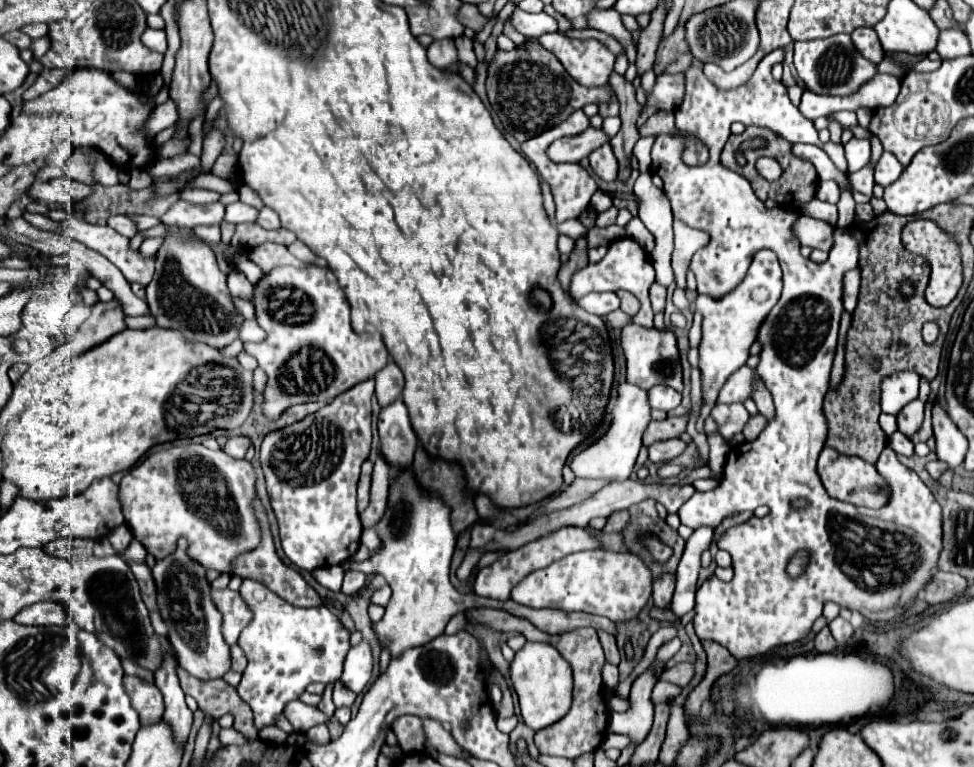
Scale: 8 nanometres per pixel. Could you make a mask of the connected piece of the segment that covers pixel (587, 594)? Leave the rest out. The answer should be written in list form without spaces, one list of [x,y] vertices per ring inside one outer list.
[[[585,550],[569,554],[547,568],[533,570],[513,590],[511,600],[529,608],[559,608],[565,612],[581,610],[607,616],[613,622],[635,618],[651,596],[651,572],[629,552]]]

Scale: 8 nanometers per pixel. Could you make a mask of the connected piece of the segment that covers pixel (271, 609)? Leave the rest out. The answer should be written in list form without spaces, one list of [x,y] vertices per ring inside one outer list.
[[[243,580],[239,592],[253,618],[237,642],[249,660],[237,692],[251,706],[255,728],[261,730],[275,726],[285,706],[299,700],[311,682],[329,684],[341,678],[343,662],[351,648],[351,632],[325,604],[313,608],[293,606],[255,580]]]

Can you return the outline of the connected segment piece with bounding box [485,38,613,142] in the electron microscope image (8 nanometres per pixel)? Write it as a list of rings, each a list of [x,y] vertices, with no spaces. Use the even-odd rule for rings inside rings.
[[[527,38],[525,46],[515,48],[511,52],[499,50],[499,54],[493,56],[487,70],[487,96],[491,102],[491,108],[501,118],[503,128],[513,134],[517,142],[525,142],[557,124],[561,124],[565,118],[569,118],[575,110],[583,108],[589,102],[595,104],[609,104],[613,98],[613,88],[609,84],[599,88],[585,88],[579,82],[575,82],[563,68],[563,64],[545,50],[537,38]]]

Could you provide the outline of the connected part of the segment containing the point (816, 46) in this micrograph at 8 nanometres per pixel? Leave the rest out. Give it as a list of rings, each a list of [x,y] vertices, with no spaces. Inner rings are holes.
[[[835,34],[829,38],[795,42],[795,68],[805,86],[817,94],[835,94],[835,96],[851,96],[855,94],[867,80],[875,76],[875,66],[865,62],[861,54],[857,54],[851,44],[849,34]]]

